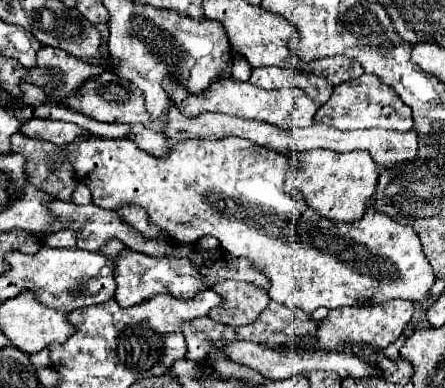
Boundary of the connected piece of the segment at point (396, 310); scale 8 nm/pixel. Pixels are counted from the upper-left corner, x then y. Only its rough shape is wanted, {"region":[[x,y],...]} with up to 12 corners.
{"region":[[412,301],[332,309],[320,327],[326,347],[394,343]]}

